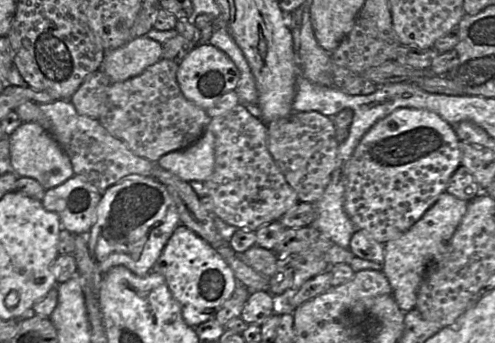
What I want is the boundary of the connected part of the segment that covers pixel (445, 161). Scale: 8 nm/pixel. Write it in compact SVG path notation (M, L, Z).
M398 109L365 134L346 163L345 213L357 230L365 231L372 239L386 244L401 237L435 204L461 165L462 152L455 127L425 109Z

